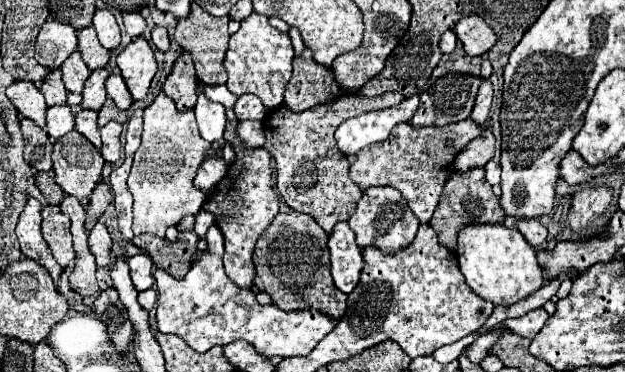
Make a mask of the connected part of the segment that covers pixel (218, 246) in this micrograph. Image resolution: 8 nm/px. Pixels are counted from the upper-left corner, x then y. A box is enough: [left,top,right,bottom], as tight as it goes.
[153,224,337,356]

